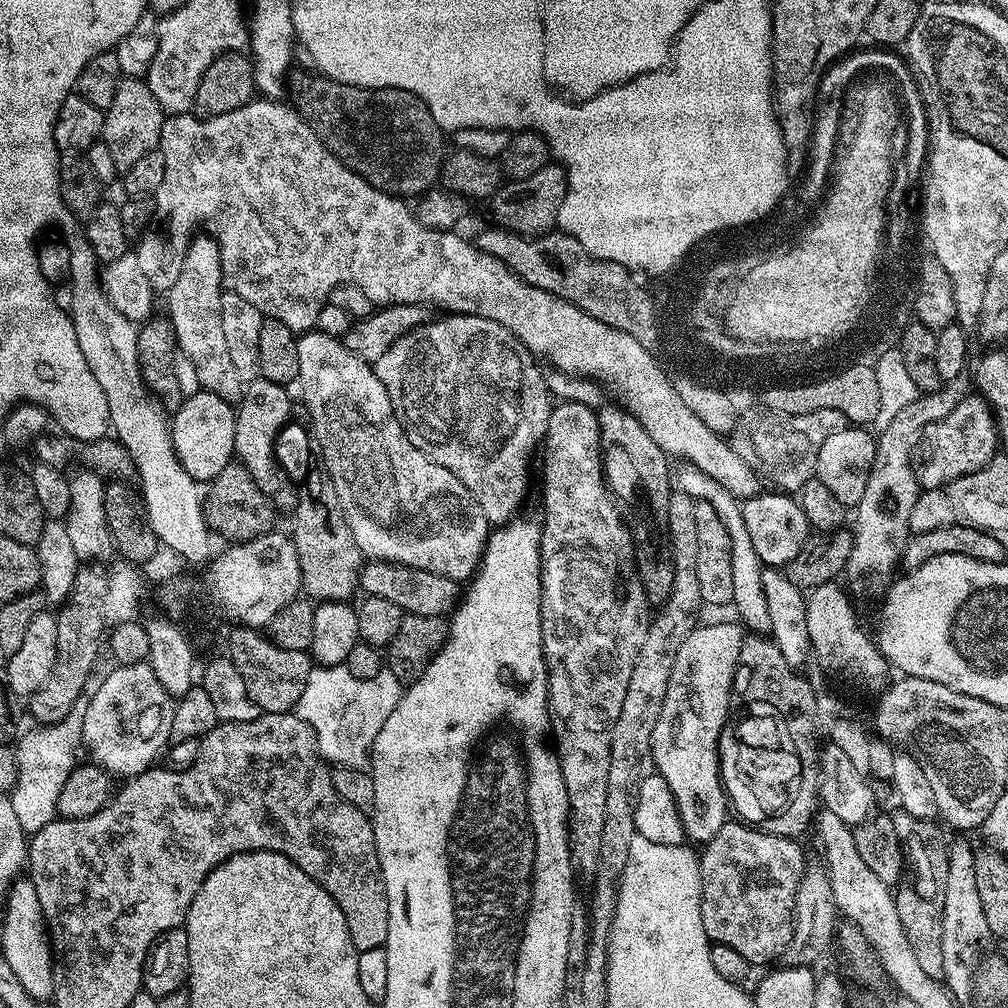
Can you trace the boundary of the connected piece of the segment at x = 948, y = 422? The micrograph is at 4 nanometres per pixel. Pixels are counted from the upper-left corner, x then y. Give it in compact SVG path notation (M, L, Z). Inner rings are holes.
M979 394L965 395L944 420L931 425L930 436L931 432L932 449L928 452L928 461L918 468L921 489L953 484L958 478L986 466L998 452L1000 433L996 430L996 416L987 400Z

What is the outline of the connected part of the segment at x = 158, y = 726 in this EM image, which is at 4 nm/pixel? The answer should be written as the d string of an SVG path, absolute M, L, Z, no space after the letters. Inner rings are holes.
M146 662L122 664L113 669L97 686L96 693L87 697L82 744L92 755L91 763L113 777L131 778L153 767L169 747L176 705L174 697L154 678L154 670Z

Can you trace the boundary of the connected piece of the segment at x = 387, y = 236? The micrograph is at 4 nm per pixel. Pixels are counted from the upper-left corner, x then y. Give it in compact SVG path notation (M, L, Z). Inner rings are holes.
M253 98L246 106L242 106L238 110L230 110L230 114L218 114L217 116L206 116L203 118L196 114L185 114L182 116L168 116L167 119L165 119L158 150L166 158L166 178L162 178L162 186L158 186L154 197L154 223L143 236L139 237L137 244L140 245L138 245L137 248L135 245L134 248L134 254L138 258L138 266L142 266L142 274L146 274L146 278L152 283L153 289L160 290L161 288L161 290L167 290L174 286L174 282L178 282L178 274L182 270L182 258L186 254L188 243L192 241L194 233L199 229L196 227L198 227L199 224L204 224L203 231L216 241L216 245L220 251L220 265L222 266L222 274L224 275L223 287L227 289L227 291L242 294L242 298L246 298L246 302L250 302L250 306L257 308L265 318L282 322L291 332L299 334L301 332L313 331L313 329L316 328L318 314L324 309L325 304L328 303L328 296L332 291L329 290L328 286L302 284L302 278L300 278L300 276L290 276L290 274L278 276L272 268L268 268L268 234L310 234L310 218L326 218L326 214L346 214L346 202L348 202L348 214L356 214L358 218L336 218L336 220L330 220L330 224L344 224L344 228L342 228L342 240L346 242L346 238L354 238L356 248L360 248L360 254L356 256L356 262L358 262L358 268L364 272L364 276L360 276L360 280L356 285L358 286L358 290L362 290L362 294L366 294L366 298L370 298L370 302L373 306L387 306L389 304L423 304L425 306L433 306L432 304L437 304L440 308L448 308L444 310L452 314L485 316L488 320L498 322L502 327L509 328L512 335L520 341L521 345L523 345L533 357L539 358L541 361L543 361L542 359L549 360L549 362L552 363L551 367L555 369L555 371L566 372L572 376L589 377L595 380L597 385L604 387L605 384L610 391L617 392L618 395L624 396L624 401L622 401L623 407L631 412L635 420L639 420L640 425L646 430L646 434L650 434L650 438L654 438L654 442L658 442L660 449L669 457L675 458L675 456L677 456L677 461L693 464L699 468L699 470L702 470L703 474L708 474L710 478L714 478L714 481L718 482L719 486L724 486L730 494L737 498L754 496L761 491L761 477L736 453L731 443L729 443L721 433L705 431L704 426L696 420L694 413L689 409L681 408L682 403L680 400L677 400L676 395L673 395L672 388L668 387L668 384L664 381L664 376L660 376L656 365L652 363L652 360L648 359L647 353L640 348L638 338L634 338L625 332L620 332L614 326L606 326L606 322L598 322L598 318L586 314L577 304L572 304L569 300L564 300L561 296L551 296L546 290L538 290L534 286L530 286L521 276L510 271L505 264L498 262L496 258L477 248L475 243L468 241L467 244L466 241L459 240L459 238L455 236L457 234L455 231L439 232L433 228L422 226L422 222L416 219L413 209L409 207L409 205L407 208L407 206L404 205L407 203L405 203L401 197L391 196L382 190L378 190L374 186L370 186L370 182L363 180L352 168L347 168L346 165L316 137L312 127L300 117L295 107L288 105L287 108L286 105L280 103L284 102L277 102L272 98Z

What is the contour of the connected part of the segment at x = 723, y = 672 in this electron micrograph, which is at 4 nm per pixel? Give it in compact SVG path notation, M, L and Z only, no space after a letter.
M701 623L682 642L670 670L662 714L654 722L652 762L670 786L676 809L689 841L706 842L729 819L730 801L720 778L720 731L728 723L732 679L745 638L739 623Z

